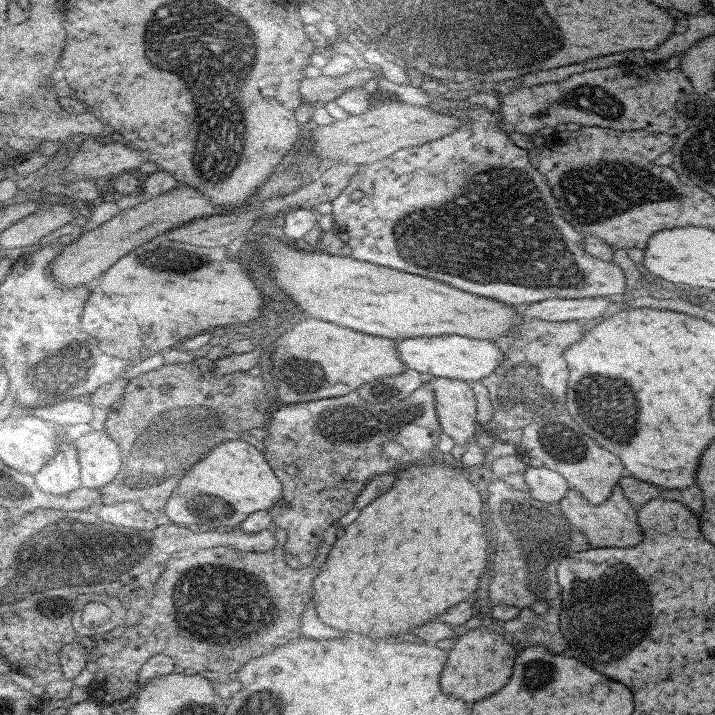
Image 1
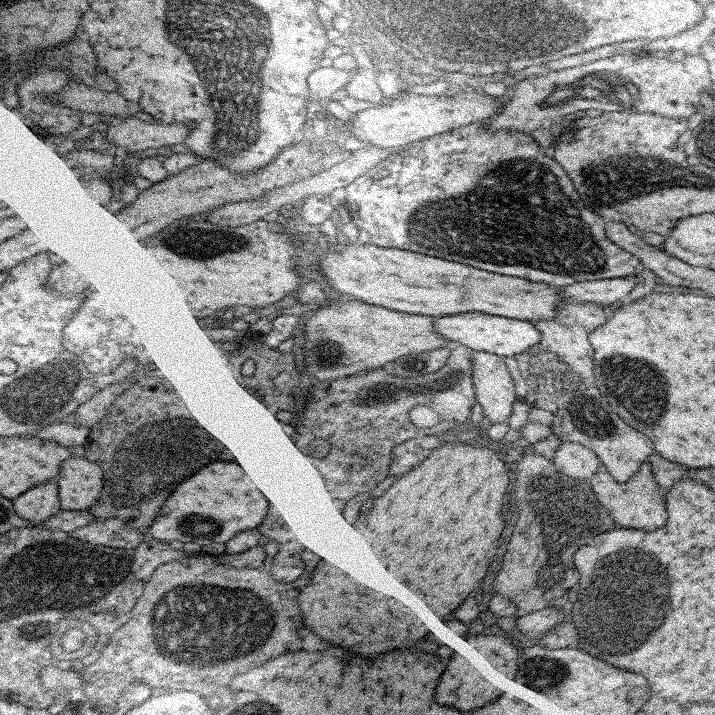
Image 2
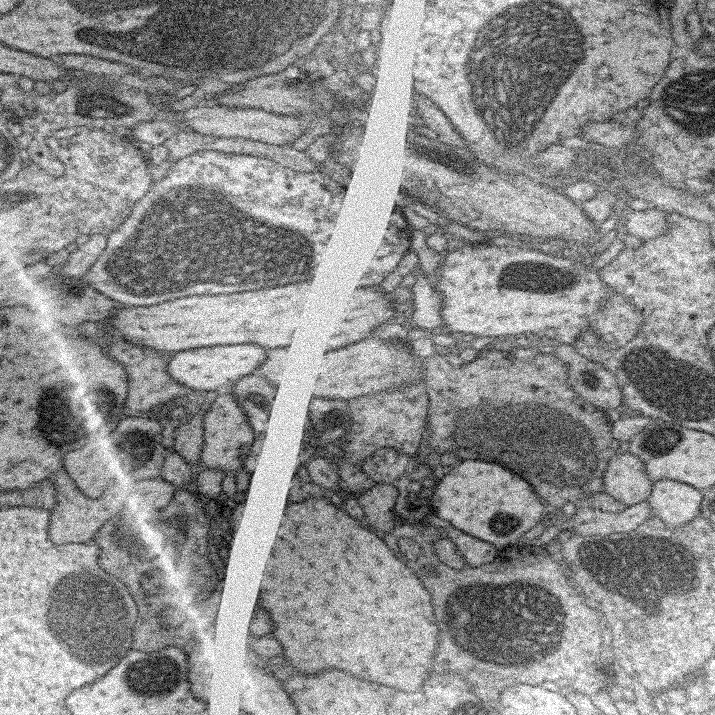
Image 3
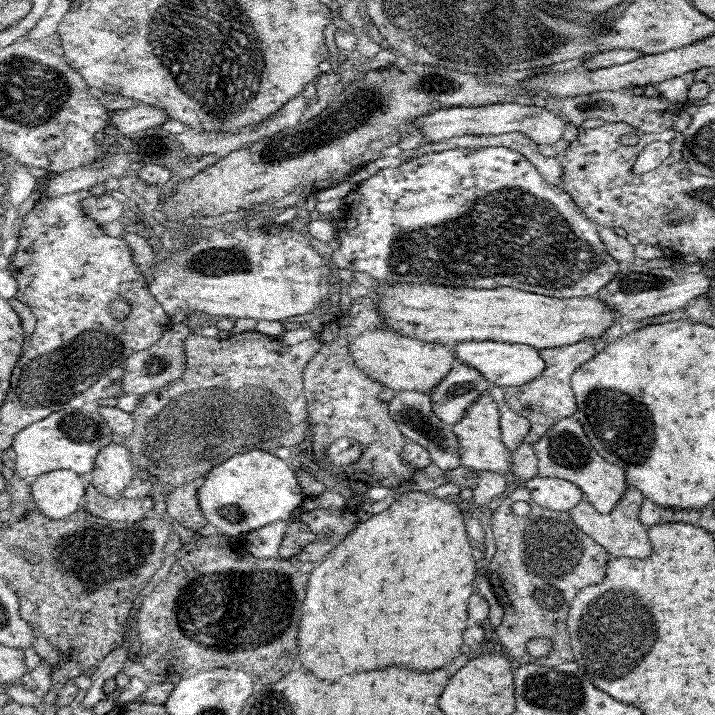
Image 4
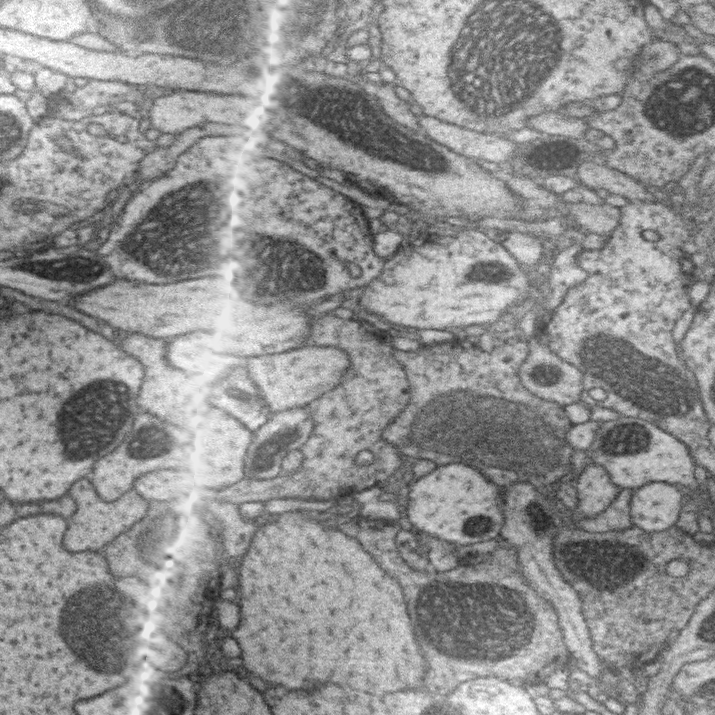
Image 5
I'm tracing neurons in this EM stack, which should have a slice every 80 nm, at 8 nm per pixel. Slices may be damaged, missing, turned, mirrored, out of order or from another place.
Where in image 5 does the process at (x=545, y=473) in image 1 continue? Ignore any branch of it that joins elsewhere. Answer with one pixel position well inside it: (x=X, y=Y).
(x=161, y=485)

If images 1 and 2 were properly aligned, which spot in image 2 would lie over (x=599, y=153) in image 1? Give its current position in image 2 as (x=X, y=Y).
(x=613, y=139)

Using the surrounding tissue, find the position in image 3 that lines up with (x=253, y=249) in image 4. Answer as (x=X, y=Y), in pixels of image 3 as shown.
(x=495, y=265)

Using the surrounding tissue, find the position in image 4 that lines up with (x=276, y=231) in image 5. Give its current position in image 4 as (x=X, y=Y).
(x=434, y=220)

